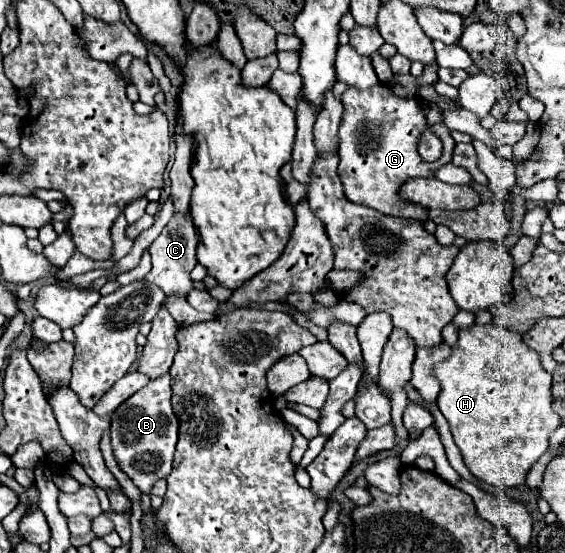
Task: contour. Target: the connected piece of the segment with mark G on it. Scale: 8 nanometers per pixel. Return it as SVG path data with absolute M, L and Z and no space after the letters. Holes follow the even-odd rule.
M376 84L368 90L356 90L348 88L342 96L344 114L342 124L338 130L340 146L338 146L338 176L344 184L344 194L350 202L366 204L382 214L390 216L402 216L402 218L416 218L420 222L426 222L426 210L418 204L406 202L398 196L398 188L414 178L430 178L434 170L450 162L454 140L450 136L450 130L442 124L428 126L422 104L418 98L402 100L390 92L388 86ZM430 130L442 140L442 156L436 162L424 162L418 154L418 142L422 138L422 132Z

